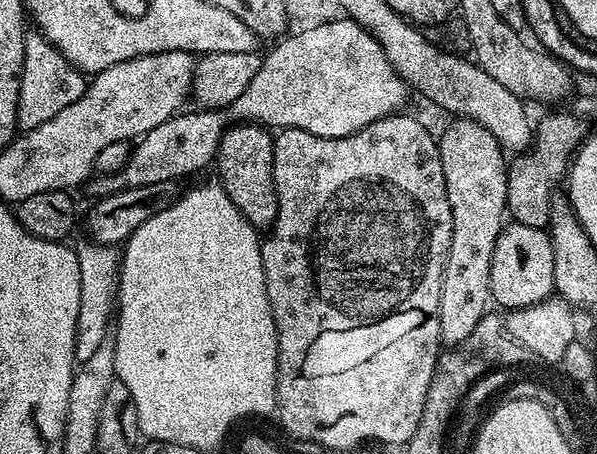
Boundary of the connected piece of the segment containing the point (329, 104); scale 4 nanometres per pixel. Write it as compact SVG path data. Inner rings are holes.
M349 18L325 23L298 35L286 33L274 46L277 47L269 55L261 58L259 72L255 72L251 84L247 84L247 92L243 92L239 100L221 107L220 110L197 108L194 109L194 114L178 112L172 118L163 120L159 128L151 128L151 132L132 143L127 164L123 164L118 174L97 176L88 183L93 196L116 194L126 188L139 188L147 184L177 182L188 174L199 173L208 162L210 165L216 159L217 143L232 124L260 124L266 128L277 126L276 128L311 132L311 136L342 138L367 128L367 124L375 120L398 113L404 107L401 105L411 95L410 87L398 76L395 68L391 68L375 36L371 36L358 22L352 22Z

